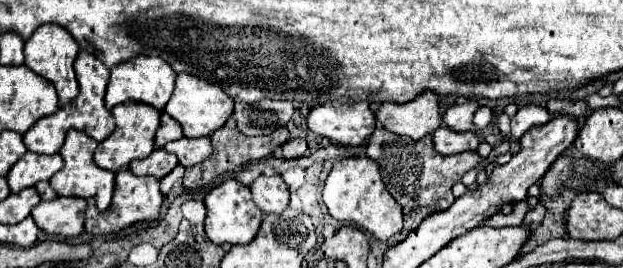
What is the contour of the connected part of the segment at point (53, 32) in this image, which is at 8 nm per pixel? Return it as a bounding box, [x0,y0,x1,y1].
[25,24,79,106]

